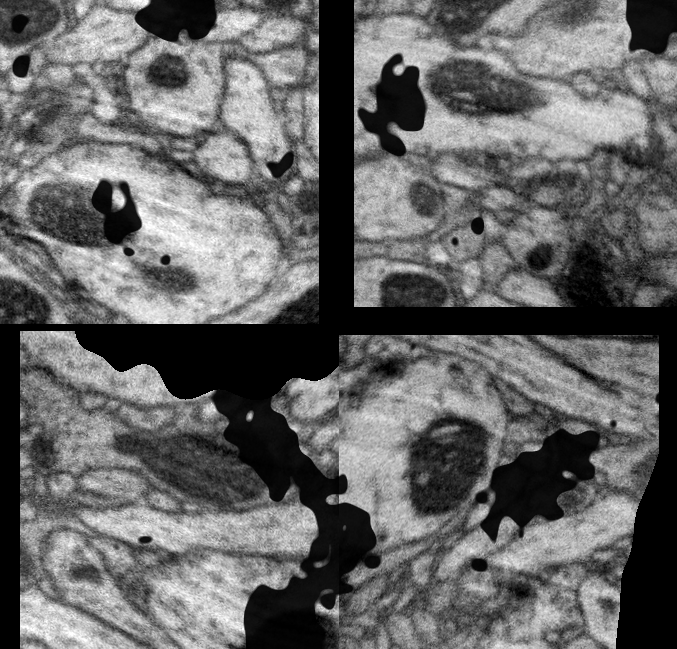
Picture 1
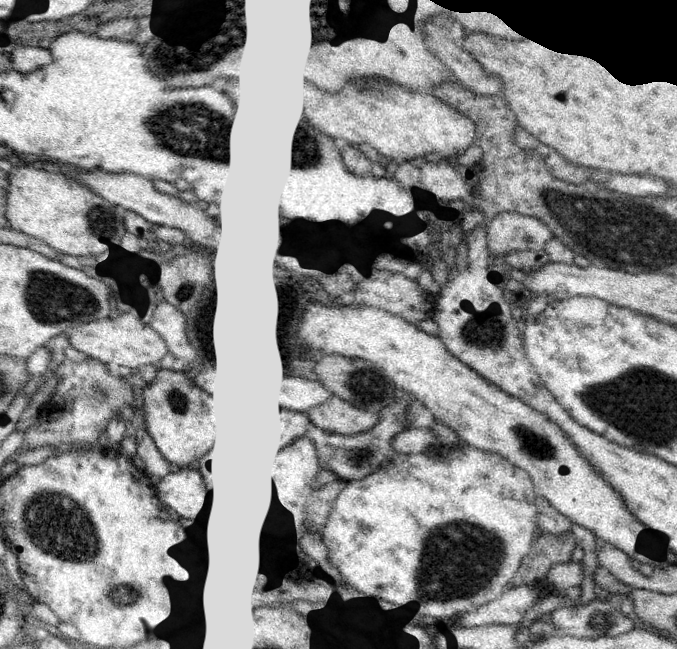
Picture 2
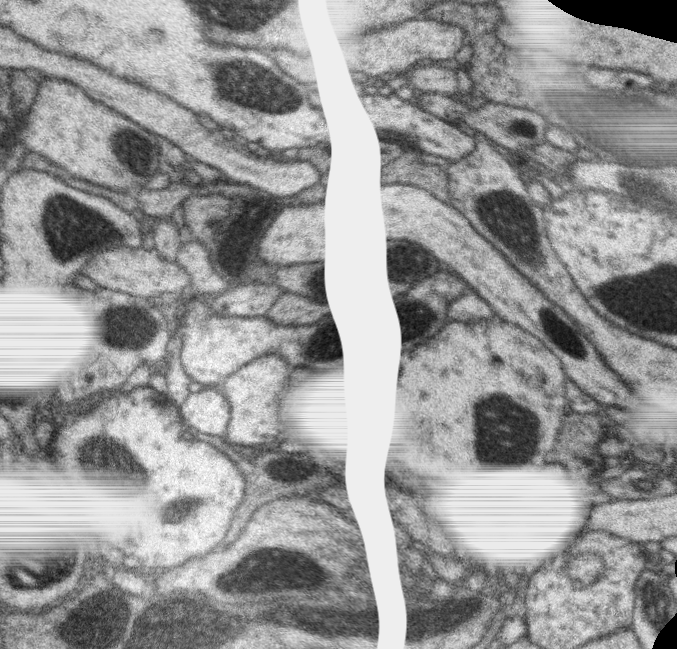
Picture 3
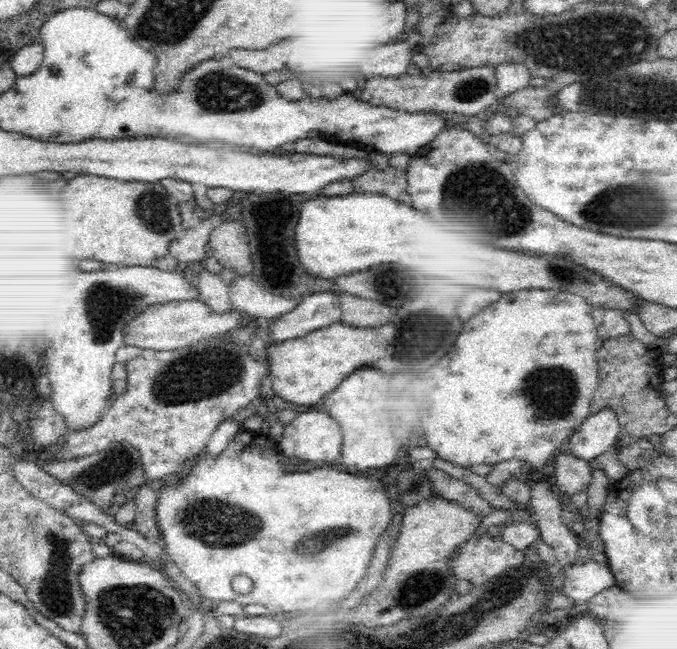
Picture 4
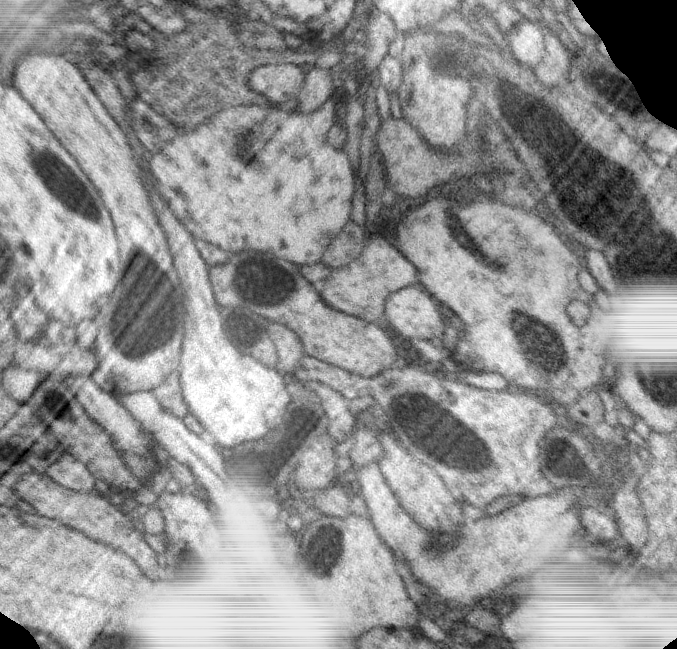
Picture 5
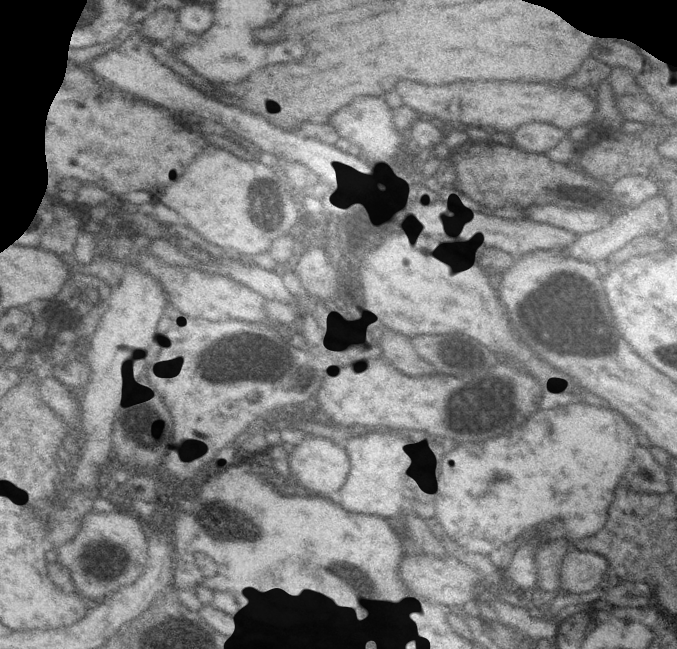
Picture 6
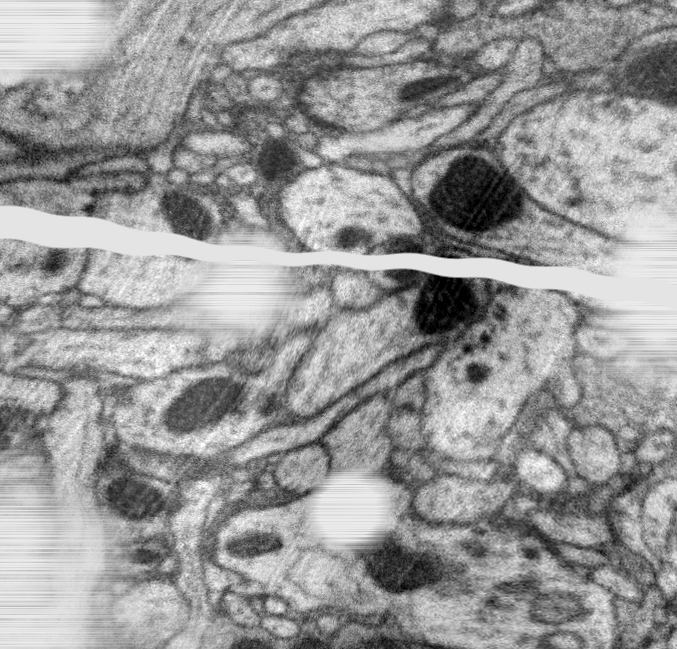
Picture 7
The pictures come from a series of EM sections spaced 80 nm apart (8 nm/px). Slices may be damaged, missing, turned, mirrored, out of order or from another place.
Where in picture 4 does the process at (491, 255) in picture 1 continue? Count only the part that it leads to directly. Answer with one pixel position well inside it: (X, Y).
(215, 294)

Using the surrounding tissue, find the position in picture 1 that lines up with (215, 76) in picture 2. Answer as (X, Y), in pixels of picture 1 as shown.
(488, 40)

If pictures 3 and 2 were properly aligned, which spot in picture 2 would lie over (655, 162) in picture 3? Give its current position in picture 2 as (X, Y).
(640, 269)

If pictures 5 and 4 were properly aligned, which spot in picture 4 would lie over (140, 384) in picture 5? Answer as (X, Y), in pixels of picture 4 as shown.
(421, 169)

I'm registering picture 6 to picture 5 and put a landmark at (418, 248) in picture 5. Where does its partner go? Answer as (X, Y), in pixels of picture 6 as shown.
(357, 529)

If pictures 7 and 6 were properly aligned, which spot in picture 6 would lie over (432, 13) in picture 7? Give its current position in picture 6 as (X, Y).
(594, 124)

